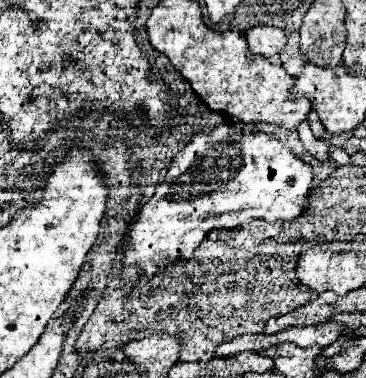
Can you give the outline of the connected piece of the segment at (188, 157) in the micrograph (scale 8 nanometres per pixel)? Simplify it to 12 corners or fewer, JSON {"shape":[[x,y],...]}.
{"shape":[[236,121],[198,133],[126,227],[122,283],[214,229],[308,211],[312,165]]}

